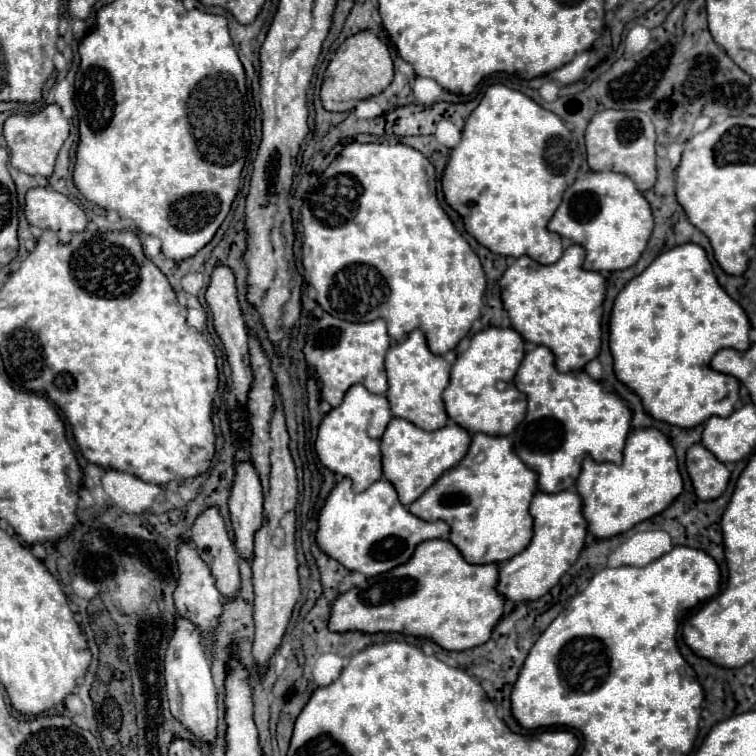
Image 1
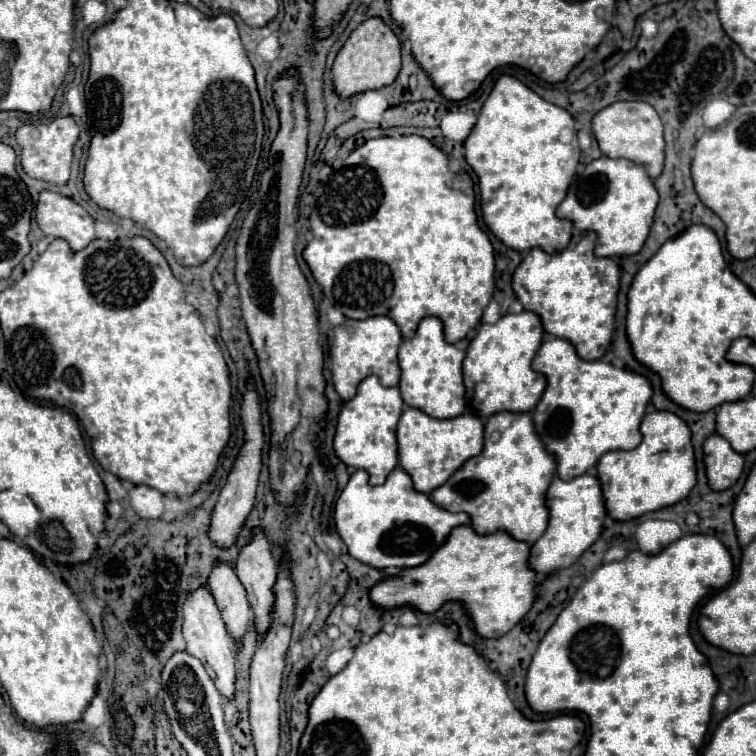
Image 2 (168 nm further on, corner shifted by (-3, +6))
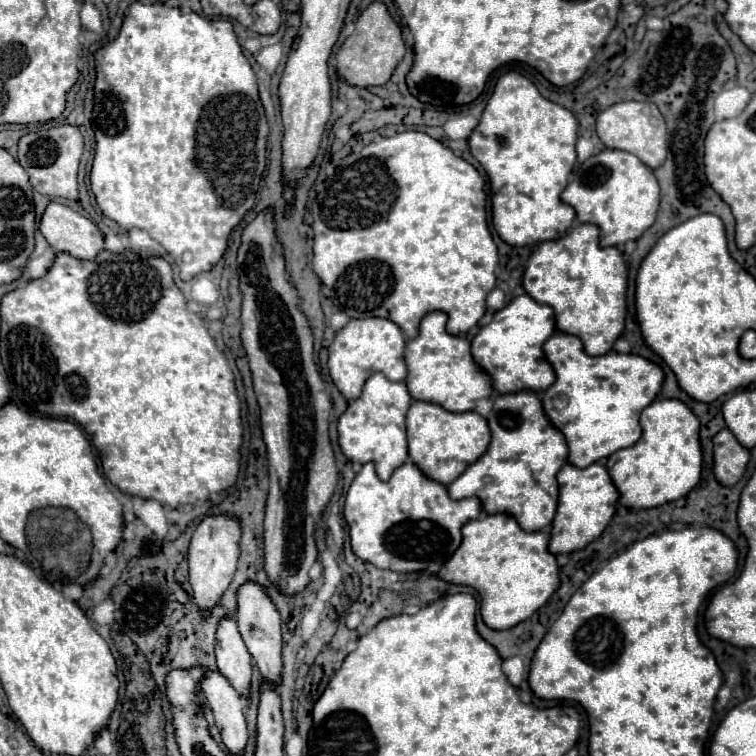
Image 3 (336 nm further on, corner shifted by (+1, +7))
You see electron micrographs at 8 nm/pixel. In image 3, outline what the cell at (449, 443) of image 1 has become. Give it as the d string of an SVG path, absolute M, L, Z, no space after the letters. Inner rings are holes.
M425 401L411 403L405 425L407 425L407 443L409 443L411 461L419 467L423 475L443 485L455 481L473 461L477 461L485 453L491 441L485 417L477 415L475 411L449 413L443 407Z

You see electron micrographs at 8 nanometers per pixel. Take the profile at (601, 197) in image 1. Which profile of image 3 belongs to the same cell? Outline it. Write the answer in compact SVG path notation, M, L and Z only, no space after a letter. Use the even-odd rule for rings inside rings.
M603 149L599 155L593 155L577 167L571 183L561 193L561 201L577 211L579 223L593 223L601 229L601 247L617 247L639 239L645 229L655 223L659 209L659 185L653 171L633 153Z

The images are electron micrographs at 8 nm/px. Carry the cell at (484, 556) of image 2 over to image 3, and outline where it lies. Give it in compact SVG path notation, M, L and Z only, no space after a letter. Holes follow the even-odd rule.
M483 515L463 525L463 541L449 561L441 565L437 577L473 587L481 597L481 617L489 629L503 631L529 619L559 585L559 567L547 551L545 531L527 533L511 515Z

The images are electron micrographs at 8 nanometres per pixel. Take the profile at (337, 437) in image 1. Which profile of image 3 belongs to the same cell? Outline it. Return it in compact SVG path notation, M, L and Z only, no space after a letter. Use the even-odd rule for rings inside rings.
M373 373L365 385L359 399L351 401L345 413L339 417L337 433L339 447L343 455L353 463L373 463L375 473L381 481L405 463L407 459L407 435L405 435L405 413L411 405L411 397L403 381L389 381L383 373Z

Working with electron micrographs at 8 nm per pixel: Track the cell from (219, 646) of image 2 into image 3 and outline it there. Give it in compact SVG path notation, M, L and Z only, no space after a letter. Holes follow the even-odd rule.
M201 669L201 689L215 715L225 747L231 753L241 753L247 743L247 725L243 717L245 701L241 693L233 689L219 669Z

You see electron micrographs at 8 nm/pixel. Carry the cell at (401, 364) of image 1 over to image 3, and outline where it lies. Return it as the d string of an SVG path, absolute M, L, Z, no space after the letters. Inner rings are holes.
M441 311L427 313L421 321L419 335L415 339L409 339L405 345L405 365L407 365L407 379L405 385L409 389L409 395L415 401L427 401L435 403L451 413L463 413L473 411L475 401L481 397L491 397L491 379L483 371L477 369L477 365L471 359L469 341L449 335L445 329L447 317Z

